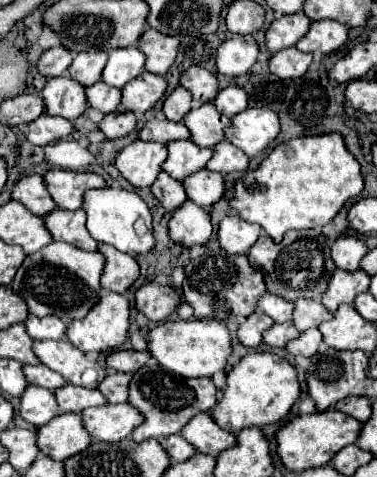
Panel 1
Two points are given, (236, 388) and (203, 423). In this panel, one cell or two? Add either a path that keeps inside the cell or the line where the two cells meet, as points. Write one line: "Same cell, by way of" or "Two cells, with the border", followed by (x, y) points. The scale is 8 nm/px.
Two cells, with the border (212, 412), (212, 416), (216, 419), (216, 422), (225, 431), (230, 431), (231, 433), (234, 433), (236, 436)

